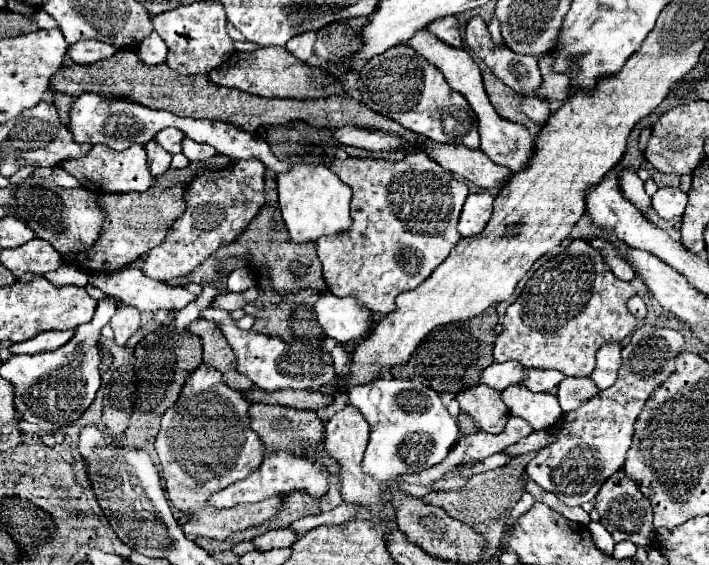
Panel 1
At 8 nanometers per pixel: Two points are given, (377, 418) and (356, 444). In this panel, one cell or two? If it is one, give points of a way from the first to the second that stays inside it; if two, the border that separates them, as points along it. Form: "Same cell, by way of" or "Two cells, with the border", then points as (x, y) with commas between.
Two cells, with the border (350, 404), (362, 412), (369, 425), (369, 443), (362, 461), (362, 469), (384, 487)

